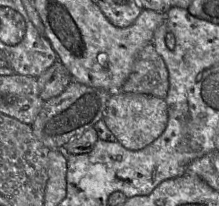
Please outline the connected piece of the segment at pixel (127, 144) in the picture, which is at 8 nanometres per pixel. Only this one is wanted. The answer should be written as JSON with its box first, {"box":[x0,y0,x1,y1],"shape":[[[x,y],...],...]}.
{"box":[102,92,168,151],"shape":[[[118,92],[112,93],[106,104],[102,121],[124,148],[137,151],[155,141],[165,130],[168,113],[164,98],[155,96]]]}

